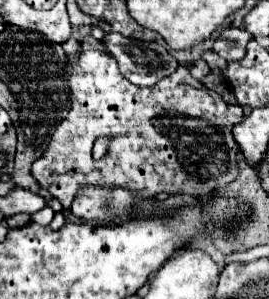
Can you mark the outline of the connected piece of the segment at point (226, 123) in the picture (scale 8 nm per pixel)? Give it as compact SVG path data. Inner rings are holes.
M83 51L73 67L69 85L73 107L53 133L45 155L33 163L33 177L43 189L59 199L63 209L71 209L75 193L79 193L83 185L119 185L143 193L143 199L155 197L161 191L169 195L205 197L237 179L239 145L231 131L243 121L243 109L239 105L227 105L219 93L201 87L187 67L179 67L173 75L157 81L157 85L135 87L119 73L113 57L103 51ZM99 137L107 137L109 147L105 157L95 161L91 149Z

